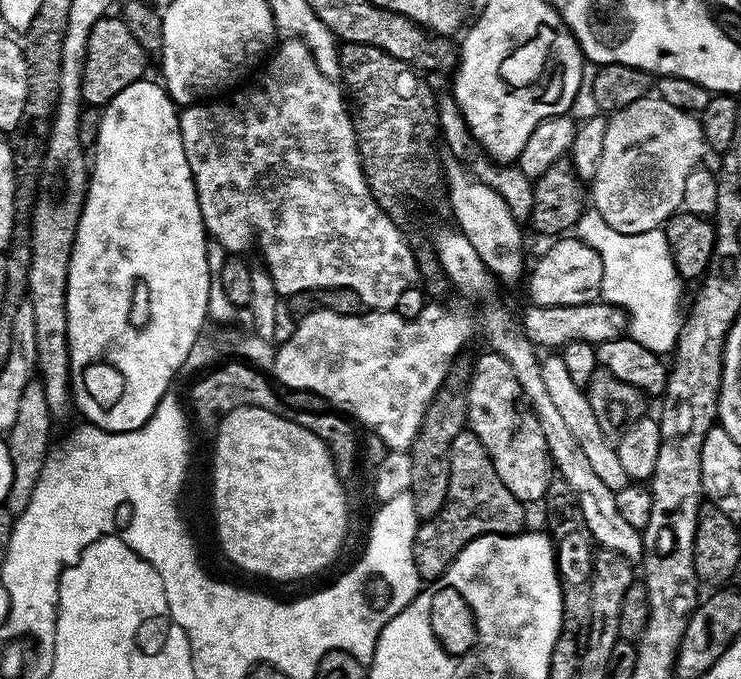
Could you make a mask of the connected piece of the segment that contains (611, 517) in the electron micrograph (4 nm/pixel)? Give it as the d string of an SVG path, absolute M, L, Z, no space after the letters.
M488 304L478 316L478 324L484 327L484 336L488 339L487 347L496 352L506 362L510 362L510 370L514 370L514 378L518 378L518 386L522 386L524 399L528 401L533 412L538 418L538 426L542 426L542 434L546 438L548 455L551 463L558 471L559 479L574 490L574 498L578 498L578 506L582 510L582 518L586 518L588 532L593 541L603 550L614 550L622 554L622 558L633 562L640 562L644 559L644 538L641 529L630 526L626 518L618 510L615 491L594 474L593 467L590 466L589 459L585 457L585 452L578 446L577 439L570 434L565 420L562 419L557 407L553 405L552 399L546 390L545 383L542 382L540 370L541 359L536 356L537 349L529 341L523 329L520 327L517 317L512 317L512 312L508 308L503 308L500 304Z

